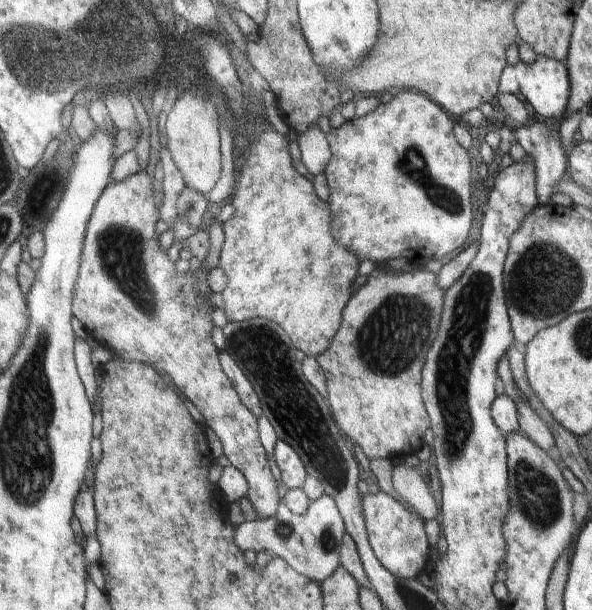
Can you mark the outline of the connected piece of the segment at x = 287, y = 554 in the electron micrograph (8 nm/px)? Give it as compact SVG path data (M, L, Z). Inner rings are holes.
M284 492L277 515L241 524L236 540L244 550L255 549L257 553L272 550L276 557L286 559L302 574L323 583L342 566L344 535L347 532L346 519L331 495L326 493L321 499L312 501L309 511L300 516L285 502Z

